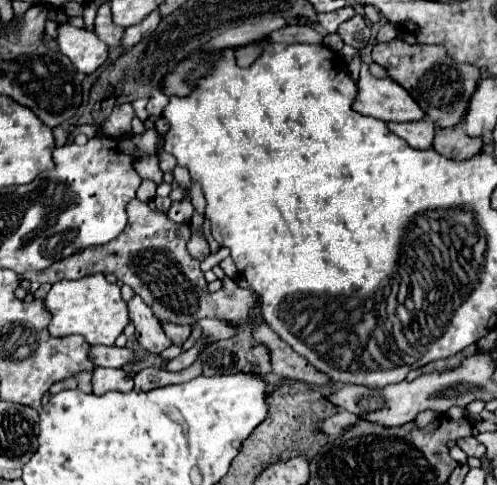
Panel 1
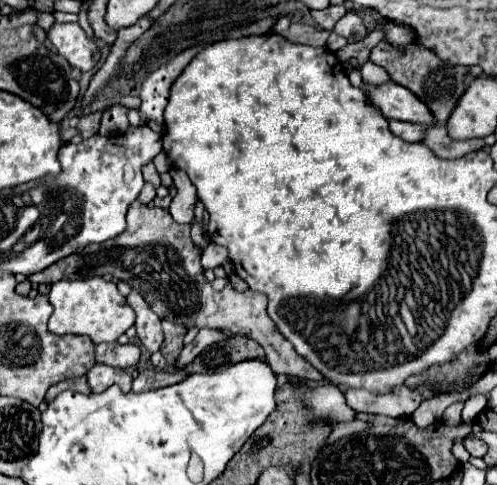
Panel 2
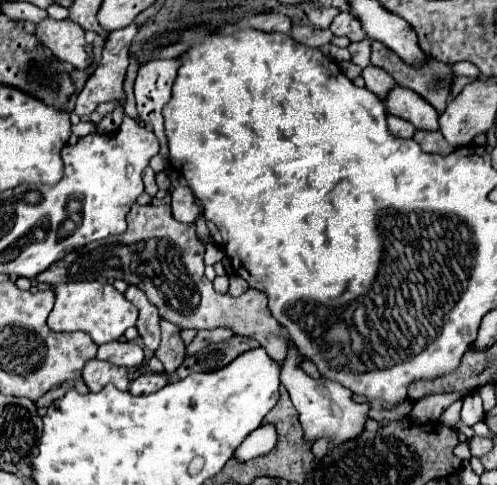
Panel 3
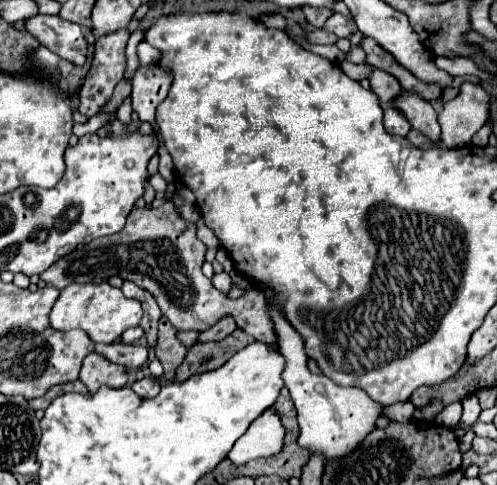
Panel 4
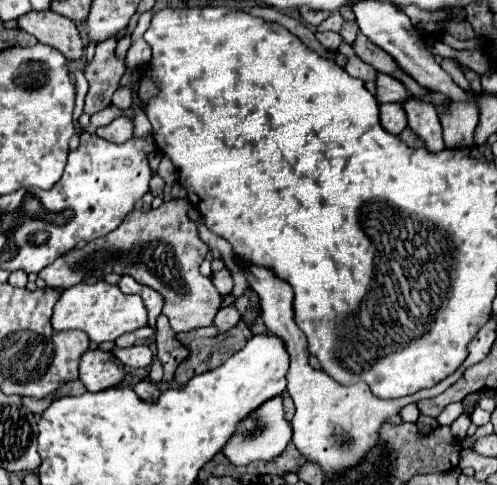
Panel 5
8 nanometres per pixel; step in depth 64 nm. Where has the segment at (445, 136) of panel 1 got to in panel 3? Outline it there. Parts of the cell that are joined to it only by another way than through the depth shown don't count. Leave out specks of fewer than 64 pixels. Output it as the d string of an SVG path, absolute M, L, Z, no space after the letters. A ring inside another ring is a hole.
M418 130L414 134L414 140L422 146L422 150L426 152L432 152L432 154L452 154L456 148L452 148L440 130L436 132L428 132L428 130Z

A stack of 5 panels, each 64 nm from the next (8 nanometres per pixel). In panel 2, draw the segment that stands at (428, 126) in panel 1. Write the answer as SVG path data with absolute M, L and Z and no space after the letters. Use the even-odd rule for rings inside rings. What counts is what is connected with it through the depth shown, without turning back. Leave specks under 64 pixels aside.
M392 120L390 130L392 130L392 134L396 134L398 138L402 138L406 142L422 142L428 126L426 124L412 124L412 122Z

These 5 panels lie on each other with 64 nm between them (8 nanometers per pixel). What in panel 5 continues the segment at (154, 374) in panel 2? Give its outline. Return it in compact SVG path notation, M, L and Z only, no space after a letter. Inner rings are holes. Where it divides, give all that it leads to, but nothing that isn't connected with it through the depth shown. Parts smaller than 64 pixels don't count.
M150 380L138 382L138 384L134 386L134 392L136 392L142 400L146 400L146 402L156 402L156 400L158 400L158 386L156 386L154 382L150 382Z

